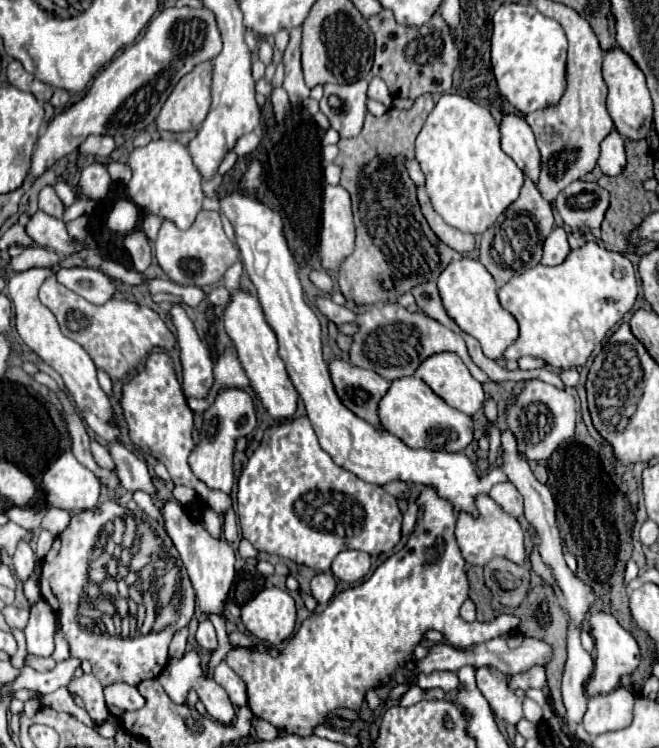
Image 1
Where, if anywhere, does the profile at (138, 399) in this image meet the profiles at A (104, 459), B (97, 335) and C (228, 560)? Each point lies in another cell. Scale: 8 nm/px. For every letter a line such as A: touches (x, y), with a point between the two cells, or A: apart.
A: apart
B: touches (154, 350)
C: touches (191, 516)

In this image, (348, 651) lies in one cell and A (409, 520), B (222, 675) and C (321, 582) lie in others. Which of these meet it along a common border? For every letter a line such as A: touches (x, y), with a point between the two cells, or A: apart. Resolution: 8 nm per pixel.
A: touches (416, 515)
B: touches (239, 677)
C: touches (329, 600)

